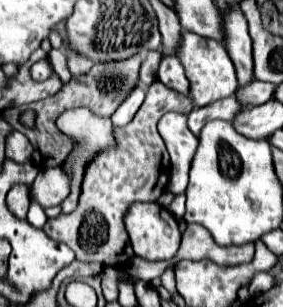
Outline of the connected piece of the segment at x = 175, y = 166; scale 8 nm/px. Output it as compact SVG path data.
M165 113L159 121L159 133L167 145L170 155L169 182L167 188L173 195L187 189L189 170L199 137L193 135L187 127L187 115L183 113Z

